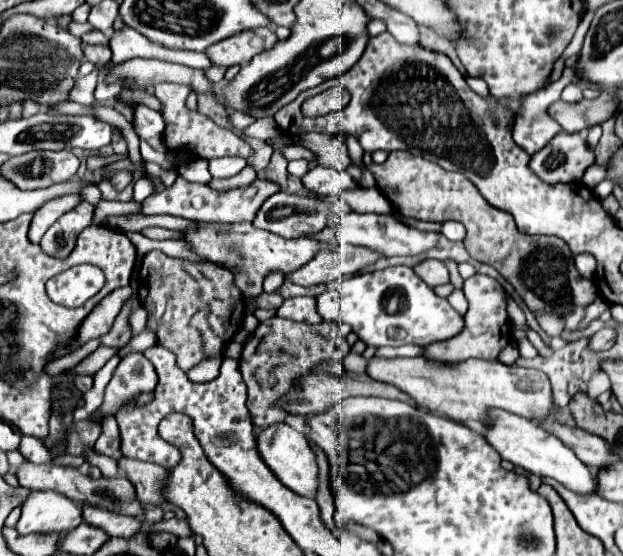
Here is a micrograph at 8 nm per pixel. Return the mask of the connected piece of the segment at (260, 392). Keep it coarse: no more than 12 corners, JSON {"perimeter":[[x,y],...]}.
{"perimeter":[[278,315],[256,327],[240,371],[252,423],[290,413],[278,399],[312,359],[350,353]]}

